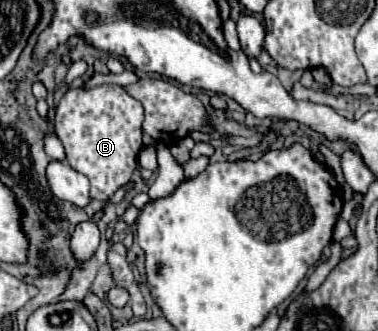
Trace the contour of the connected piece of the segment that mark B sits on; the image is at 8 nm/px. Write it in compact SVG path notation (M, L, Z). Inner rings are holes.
M120 85L96 89L68 89L56 107L56 135L64 143L68 165L90 179L92 199L110 199L130 181L142 149L142 103L132 99Z

